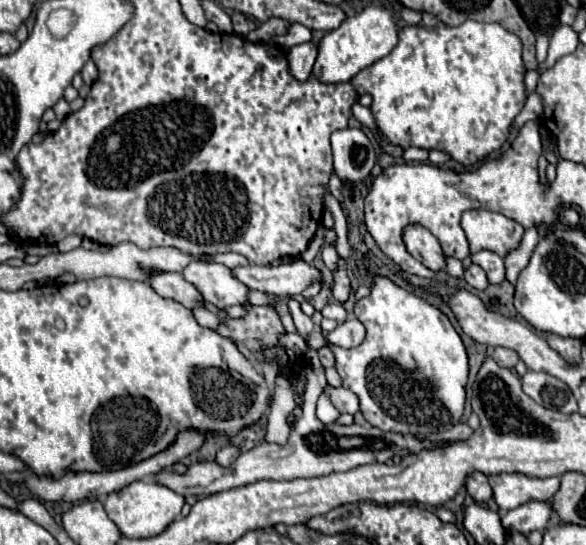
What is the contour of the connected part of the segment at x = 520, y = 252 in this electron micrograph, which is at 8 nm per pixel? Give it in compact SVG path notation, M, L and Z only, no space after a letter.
M529 228L529 230L525 230L525 234L523 234L523 238L521 238L519 246L517 246L517 248L513 248L513 250L505 256L507 280L509 280L511 284L515 284L515 282L517 282L517 276L519 276L519 274L521 274L521 270L529 264L529 258L531 258L531 254L533 254L533 250L535 250L537 242L539 242L538 229Z

